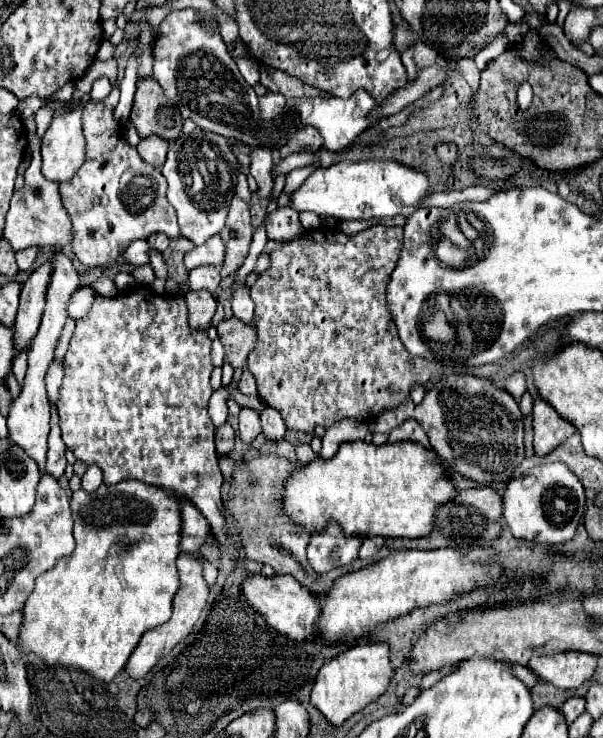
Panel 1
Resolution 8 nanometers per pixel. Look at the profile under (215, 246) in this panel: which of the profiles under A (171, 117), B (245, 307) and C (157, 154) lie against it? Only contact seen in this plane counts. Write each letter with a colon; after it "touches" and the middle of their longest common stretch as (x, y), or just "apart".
A: apart
B: apart
C: apart

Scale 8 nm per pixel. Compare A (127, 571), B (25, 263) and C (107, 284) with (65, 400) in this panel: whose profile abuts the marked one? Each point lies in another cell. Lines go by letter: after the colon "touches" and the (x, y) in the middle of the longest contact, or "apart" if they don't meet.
A: touches (133, 479)
B: apart
C: touches (108, 297)

